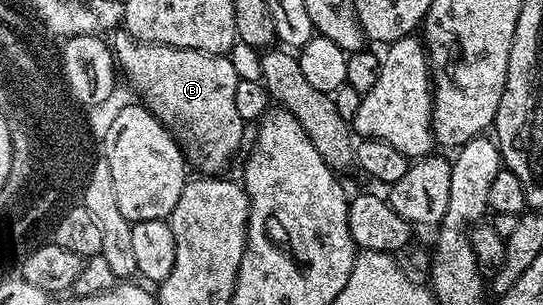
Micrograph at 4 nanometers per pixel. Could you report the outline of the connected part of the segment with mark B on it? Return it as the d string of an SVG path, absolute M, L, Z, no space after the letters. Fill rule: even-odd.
M120 30L119 36L113 39L113 54L118 70L127 74L129 82L135 86L135 91L140 95L147 110L158 115L160 119L173 126L174 134L181 144L185 159L196 172L207 177L215 177L227 167L227 162L235 155L239 142L243 139L245 124L237 113L237 105L233 102L233 96L239 77L234 72L233 65L227 55L210 55L197 49L185 49L184 47L166 47L160 43L140 43L129 32Z

